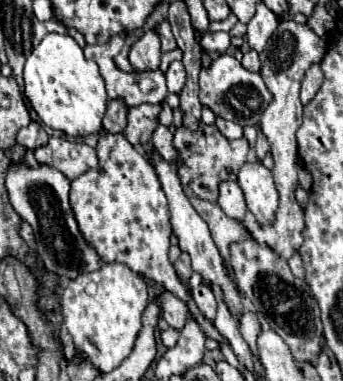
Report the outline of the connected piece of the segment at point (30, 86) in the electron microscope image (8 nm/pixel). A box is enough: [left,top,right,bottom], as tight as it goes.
[24,34,108,138]

